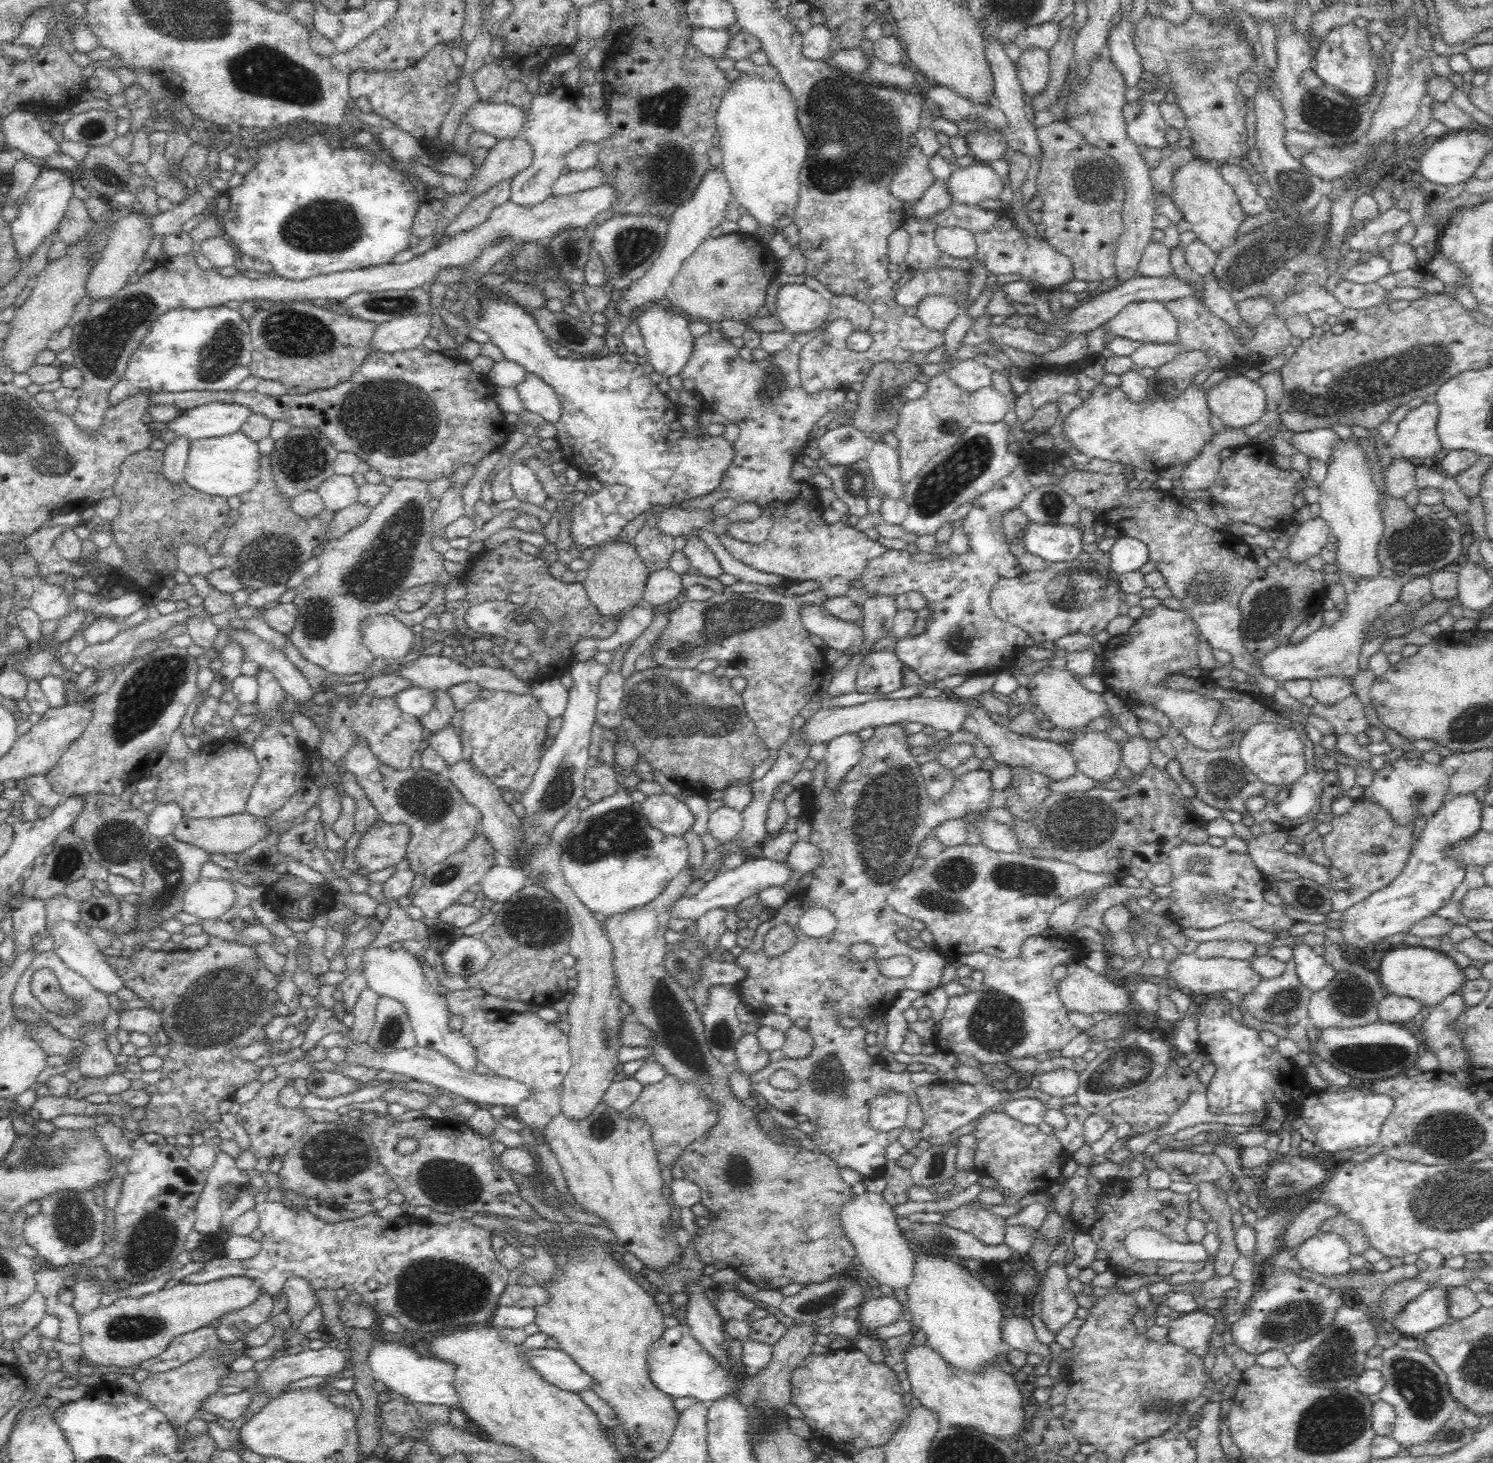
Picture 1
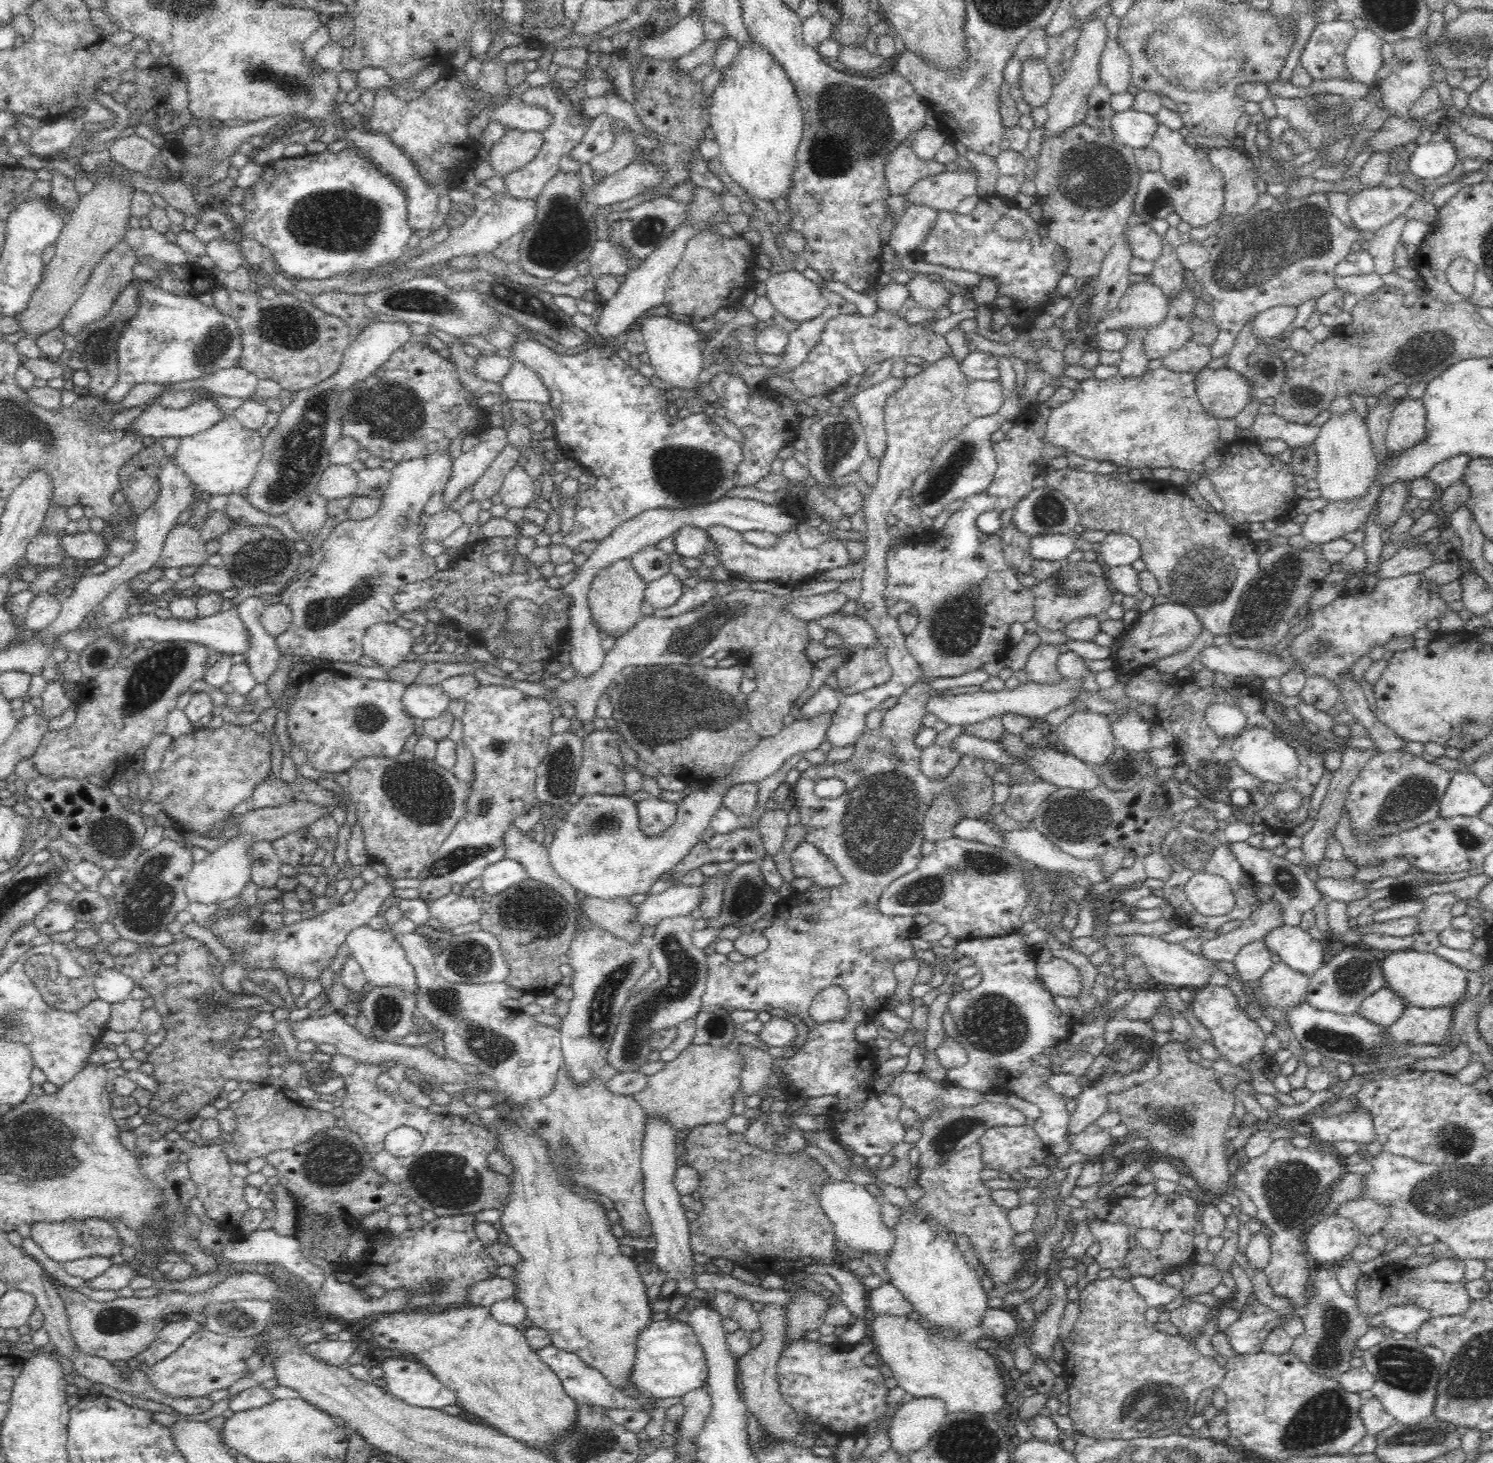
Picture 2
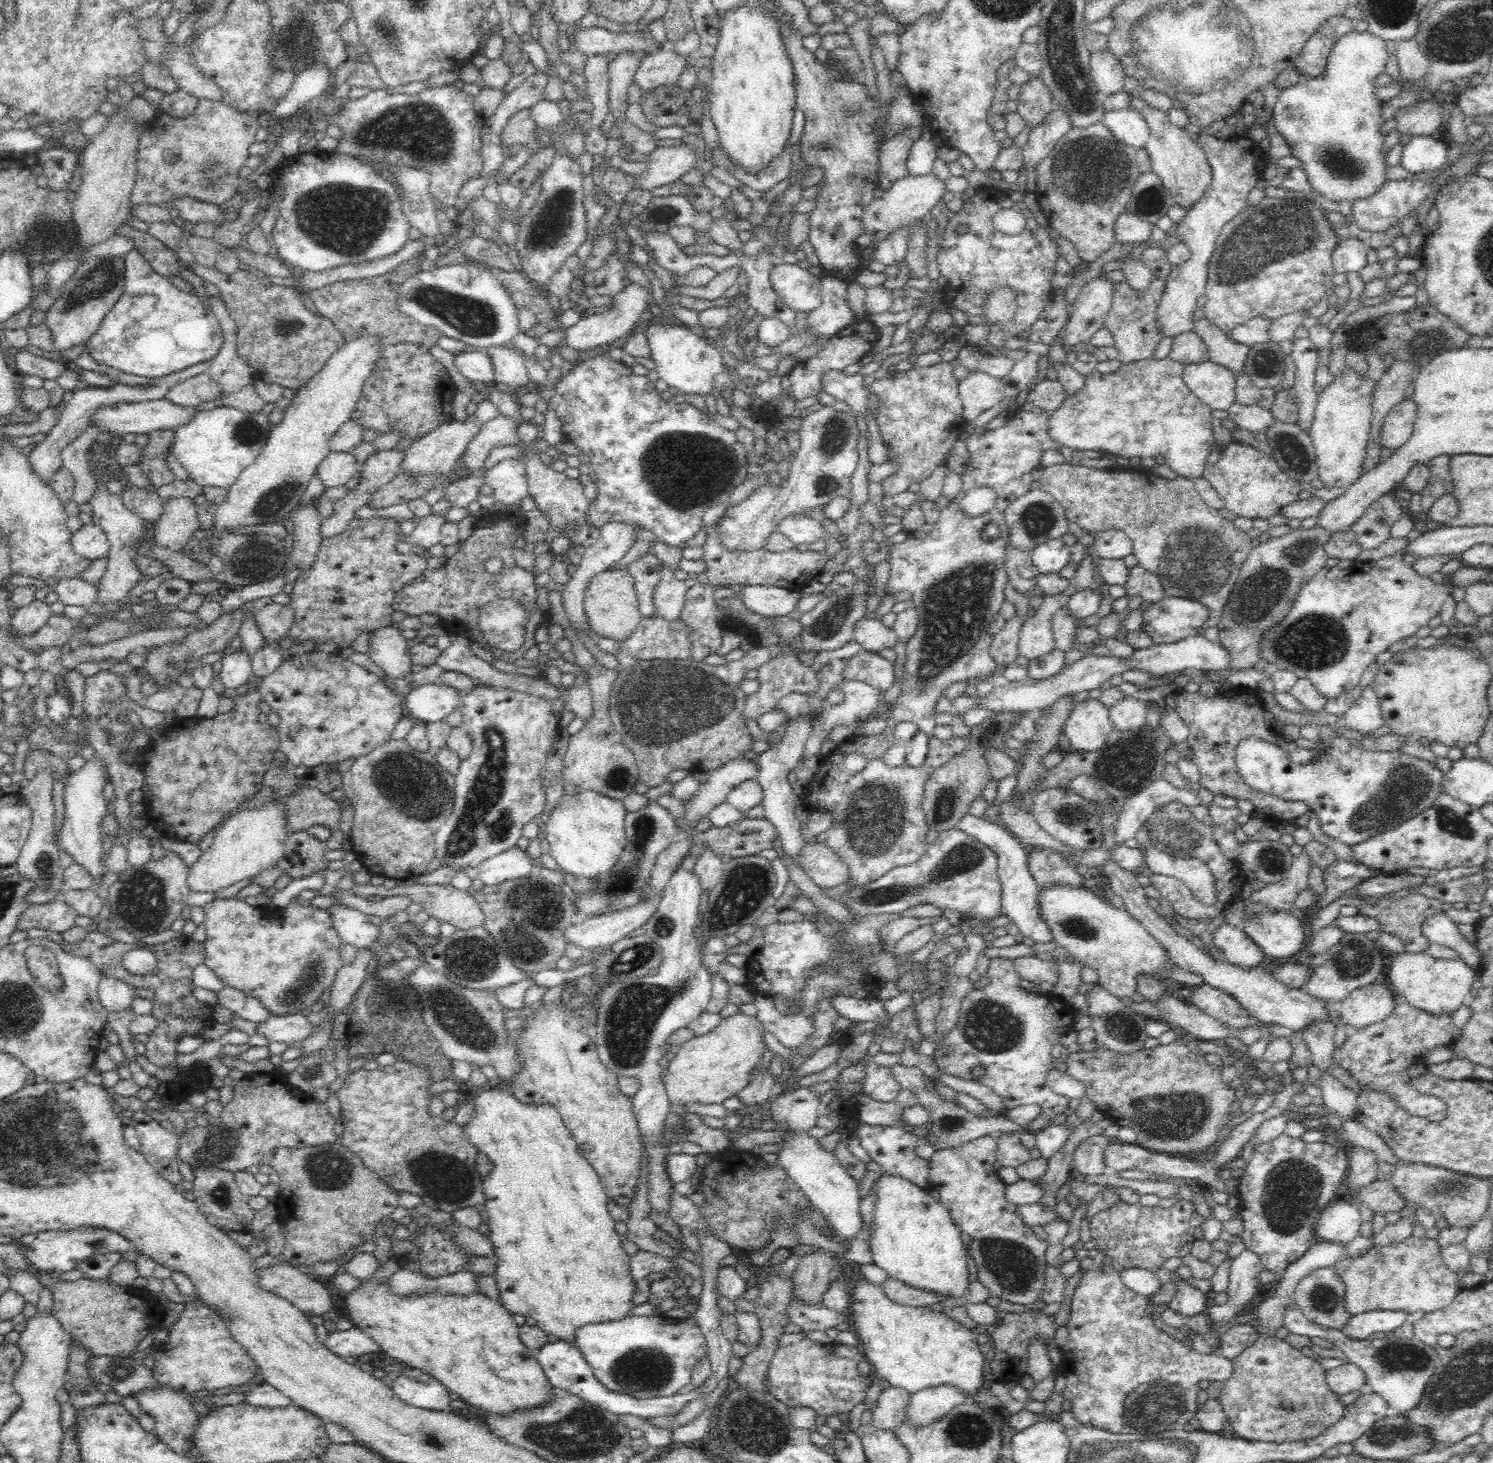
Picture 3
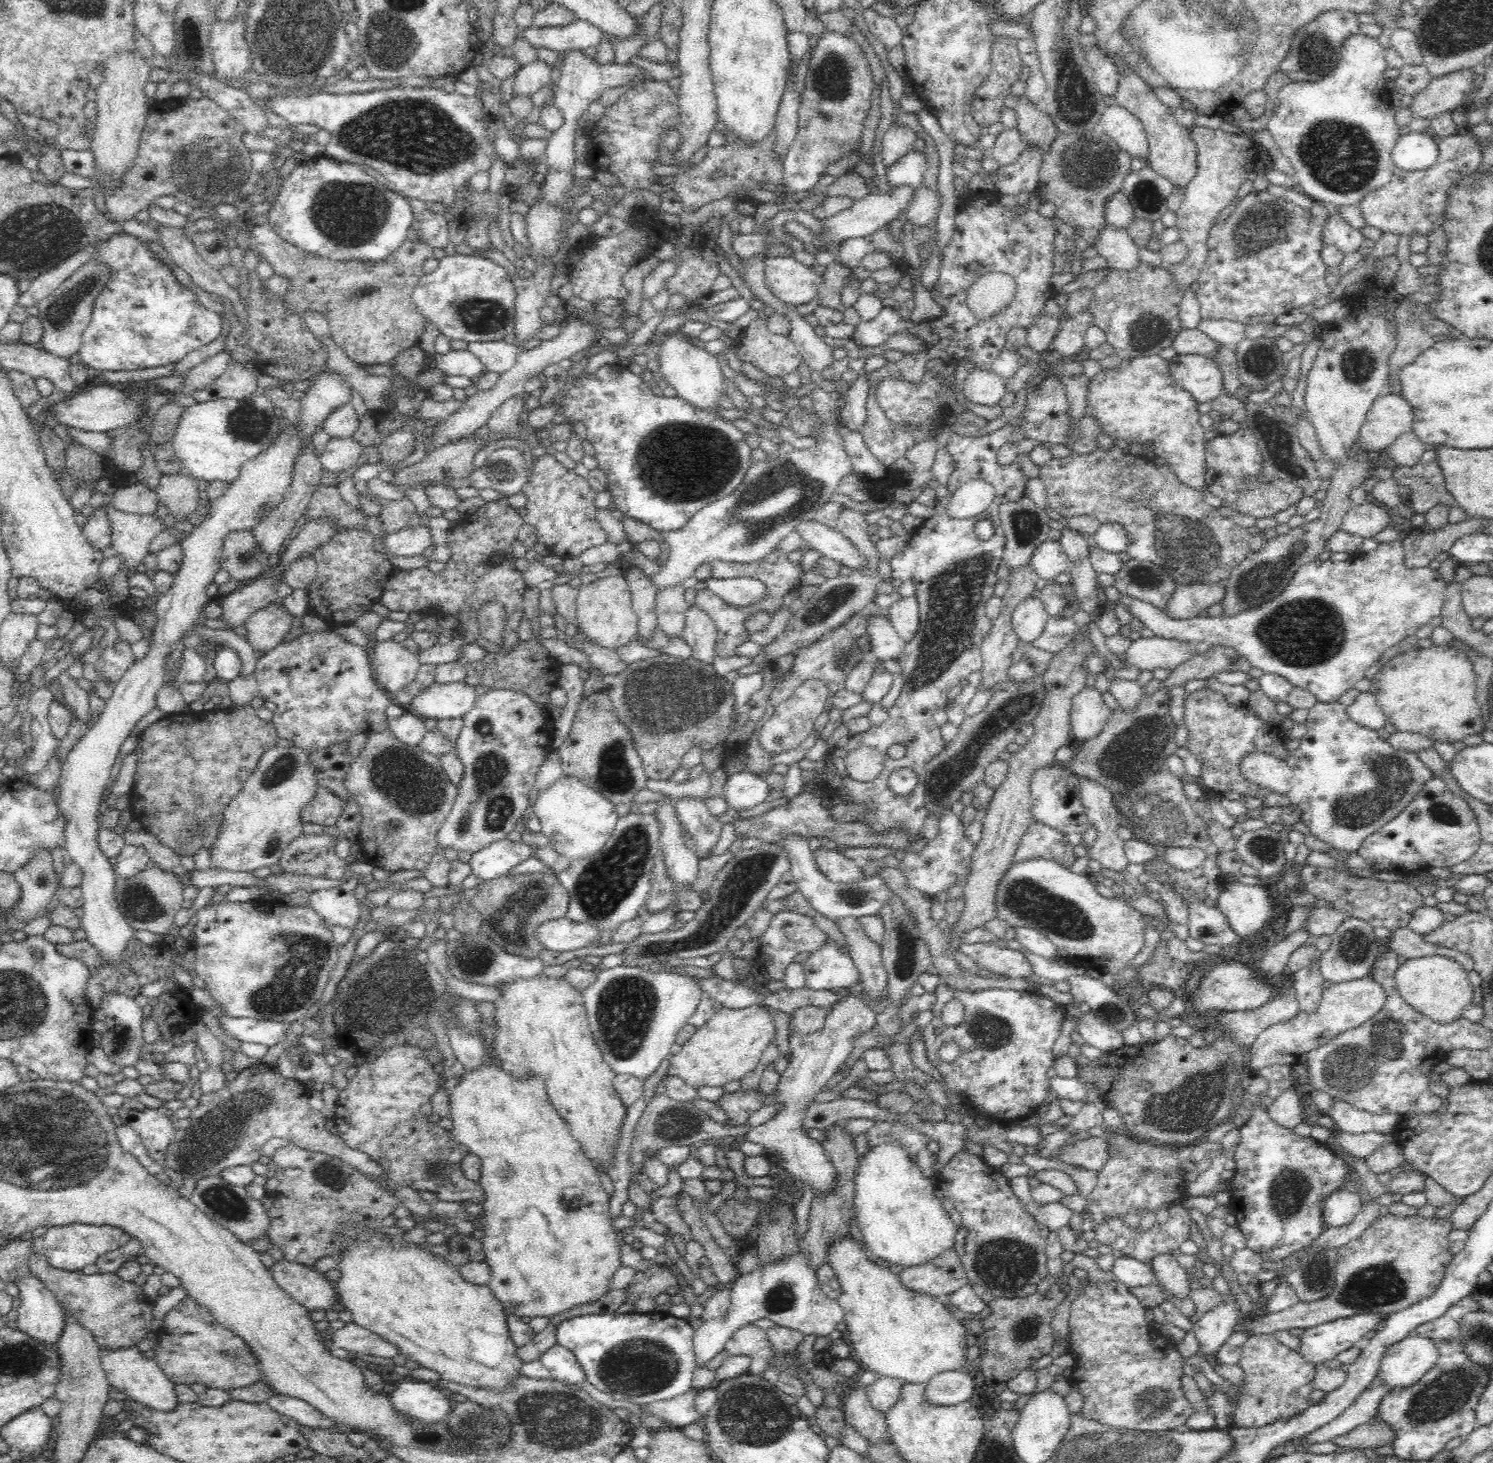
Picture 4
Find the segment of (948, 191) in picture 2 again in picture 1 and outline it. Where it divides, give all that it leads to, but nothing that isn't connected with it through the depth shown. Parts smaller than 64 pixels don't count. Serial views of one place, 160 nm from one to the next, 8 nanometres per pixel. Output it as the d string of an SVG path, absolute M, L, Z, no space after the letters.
M977 162L972 166L959 167L948 181L952 201L968 205L1000 200L1005 187L1011 188L1008 176L1001 177L988 164Z

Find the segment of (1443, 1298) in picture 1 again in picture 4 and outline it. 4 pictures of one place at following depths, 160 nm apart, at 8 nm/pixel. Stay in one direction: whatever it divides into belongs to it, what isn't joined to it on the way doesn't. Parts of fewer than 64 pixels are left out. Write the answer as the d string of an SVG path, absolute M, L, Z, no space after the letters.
M1372 1312L1307 1328L1300 1336L1299 1354L1314 1365L1333 1360L1340 1352L1354 1347L1364 1334L1380 1328L1386 1318L1387 1315Z

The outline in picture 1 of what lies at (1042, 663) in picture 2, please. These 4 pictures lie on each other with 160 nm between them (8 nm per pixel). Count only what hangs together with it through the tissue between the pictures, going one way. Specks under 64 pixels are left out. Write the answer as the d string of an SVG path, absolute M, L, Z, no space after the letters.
M1045 665L1036 676L1031 676L1029 683L1029 706L1038 709L1040 715L1052 723L1058 730L1078 730L1096 718L1100 718L1107 710L1106 702L1102 694L1091 692L1074 680L1070 672L1056 670Z

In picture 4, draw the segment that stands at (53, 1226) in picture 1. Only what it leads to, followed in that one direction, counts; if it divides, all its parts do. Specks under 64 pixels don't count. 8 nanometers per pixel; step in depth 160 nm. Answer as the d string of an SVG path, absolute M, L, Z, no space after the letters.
M71 1224L61 1227L47 1228L40 1237L33 1238L30 1244L30 1255L44 1255L52 1268L66 1272L80 1271L88 1264L94 1264L98 1256L105 1252L116 1250L126 1246L131 1239L118 1228L110 1226L96 1226L89 1224Z

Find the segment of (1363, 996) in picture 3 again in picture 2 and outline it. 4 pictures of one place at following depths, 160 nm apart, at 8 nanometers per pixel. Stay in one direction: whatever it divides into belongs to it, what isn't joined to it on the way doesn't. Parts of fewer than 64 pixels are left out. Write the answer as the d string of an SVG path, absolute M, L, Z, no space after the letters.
M1384 987L1364 1000L1359 1016L1387 1029L1400 1020L1407 1005L1392 989Z

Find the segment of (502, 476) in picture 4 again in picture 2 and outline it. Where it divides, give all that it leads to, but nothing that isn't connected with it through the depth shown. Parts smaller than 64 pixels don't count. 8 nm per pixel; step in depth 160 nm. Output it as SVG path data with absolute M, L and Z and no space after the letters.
M514 466L502 483L499 495L509 508L526 507L536 496L535 481L522 466Z

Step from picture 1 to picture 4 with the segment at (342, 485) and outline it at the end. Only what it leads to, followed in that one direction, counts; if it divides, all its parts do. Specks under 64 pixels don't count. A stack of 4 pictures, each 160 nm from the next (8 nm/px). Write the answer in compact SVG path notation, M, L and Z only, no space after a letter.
M353 438L330 440L326 444L326 449L320 456L319 462L324 471L338 476L357 466L362 450L363 447Z

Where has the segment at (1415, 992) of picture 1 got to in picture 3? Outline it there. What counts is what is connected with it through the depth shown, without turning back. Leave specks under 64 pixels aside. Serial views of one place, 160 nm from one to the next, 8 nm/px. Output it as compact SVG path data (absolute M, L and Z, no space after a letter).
M1402 952L1390 964L1384 981L1395 996L1402 996L1413 1008L1434 1015L1452 1015L1469 1000L1470 986L1476 978L1474 969L1462 959L1443 960L1427 952Z

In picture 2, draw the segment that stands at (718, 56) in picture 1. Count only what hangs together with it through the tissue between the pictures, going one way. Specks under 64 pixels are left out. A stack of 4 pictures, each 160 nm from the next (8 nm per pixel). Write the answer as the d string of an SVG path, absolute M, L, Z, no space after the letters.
M690 14L682 17L667 31L657 35L647 35L642 42L642 54L652 59L682 58L702 44L708 42L701 15Z

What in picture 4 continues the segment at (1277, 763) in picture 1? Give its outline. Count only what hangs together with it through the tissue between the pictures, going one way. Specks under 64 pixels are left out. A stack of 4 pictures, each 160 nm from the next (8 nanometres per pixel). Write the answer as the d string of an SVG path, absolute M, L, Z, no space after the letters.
M1338 701L1316 703L1309 709L1306 719L1308 732L1301 738L1299 747L1287 759L1280 760L1267 752L1248 752L1240 760L1240 773L1249 783L1266 791L1287 796L1291 804L1302 809L1301 822L1325 848L1341 852L1356 852L1371 834L1379 831L1398 816L1436 774L1420 760L1415 752L1397 751L1388 742L1380 739L1375 730L1368 730L1350 720L1346 707Z

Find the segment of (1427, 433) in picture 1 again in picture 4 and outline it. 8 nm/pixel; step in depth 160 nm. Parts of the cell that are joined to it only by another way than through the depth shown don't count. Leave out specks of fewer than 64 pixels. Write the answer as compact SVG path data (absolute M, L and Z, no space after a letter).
M1384 392L1370 408L1370 412L1366 416L1366 424L1362 432L1358 445L1360 448L1368 451L1378 451L1388 449L1396 442L1396 439L1402 438L1404 434L1413 432L1414 411L1412 406L1401 395Z

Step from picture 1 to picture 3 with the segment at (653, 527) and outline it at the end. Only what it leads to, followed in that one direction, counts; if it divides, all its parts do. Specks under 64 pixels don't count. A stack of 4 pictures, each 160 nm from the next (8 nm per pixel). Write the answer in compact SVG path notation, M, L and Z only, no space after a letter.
M650 552L627 566L628 572L635 578L639 611L643 617L648 618L655 613L653 592L654 586L660 580L663 563L664 556Z

